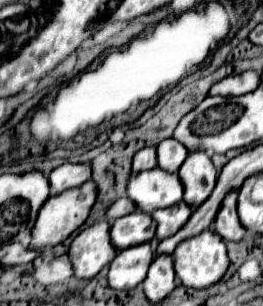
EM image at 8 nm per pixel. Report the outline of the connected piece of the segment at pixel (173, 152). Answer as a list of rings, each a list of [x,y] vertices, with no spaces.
[[[168,139],[158,145],[158,167],[160,169],[168,169],[170,173],[176,173],[186,157],[188,157],[188,149],[176,139]]]

